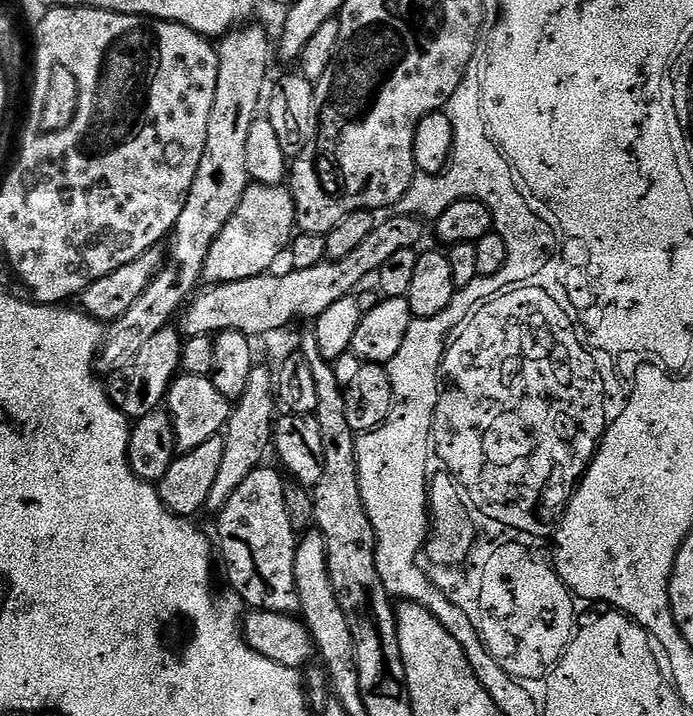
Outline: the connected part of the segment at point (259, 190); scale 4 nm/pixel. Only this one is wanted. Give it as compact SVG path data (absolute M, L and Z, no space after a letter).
M249 183L246 194L242 194L242 202L238 202L238 210L234 210L230 222L226 222L226 226L222 226L222 234L218 234L218 238L214 238L214 246L210 246L210 254L206 254L204 280L209 285L229 284L230 282L238 282L242 278L265 275L271 269L268 267L283 252L285 255L296 231L296 207L291 191L279 184L266 186L265 184Z

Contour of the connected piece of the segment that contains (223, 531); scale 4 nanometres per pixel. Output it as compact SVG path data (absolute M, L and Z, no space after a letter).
M268 467L253 470L239 483L238 490L230 494L230 500L215 517L215 539L218 541L219 555L220 552L224 555L224 568L228 571L233 590L237 592L235 595L245 605L248 603L249 609L296 614L300 611L294 582L298 533L292 528L290 514L286 514L285 477Z

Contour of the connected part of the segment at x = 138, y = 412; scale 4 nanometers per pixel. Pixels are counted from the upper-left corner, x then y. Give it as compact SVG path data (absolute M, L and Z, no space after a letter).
M169 326L158 330L134 358L111 377L112 385L107 385L108 397L112 399L112 405L128 417L129 421L141 420L146 414L157 411L167 401L168 387L176 379L180 372L180 345L182 336L175 327Z

